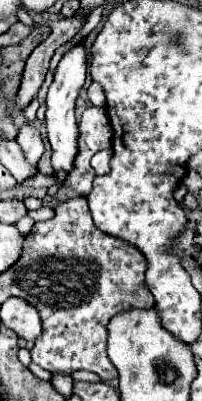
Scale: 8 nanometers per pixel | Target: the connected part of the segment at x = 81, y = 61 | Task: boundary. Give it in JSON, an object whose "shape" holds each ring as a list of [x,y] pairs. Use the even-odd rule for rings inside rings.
{"shape":[[[83,43],[75,45],[73,49],[69,49],[63,59],[57,65],[57,73],[55,79],[49,87],[47,93],[47,113],[45,113],[45,125],[47,125],[47,139],[51,143],[53,155],[51,155],[51,167],[55,169],[55,173],[65,171],[71,173],[73,169],[73,161],[75,155],[79,151],[77,147],[77,139],[79,139],[79,129],[77,129],[77,119],[75,119],[75,99],[79,95],[79,89],[83,87],[87,77],[87,53]]]}

